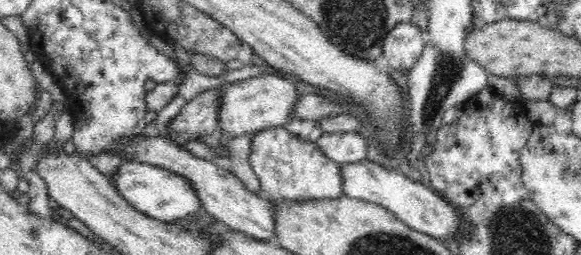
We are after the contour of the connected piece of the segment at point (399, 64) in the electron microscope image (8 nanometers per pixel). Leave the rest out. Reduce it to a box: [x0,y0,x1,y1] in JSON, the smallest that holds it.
[382,21,426,70]

